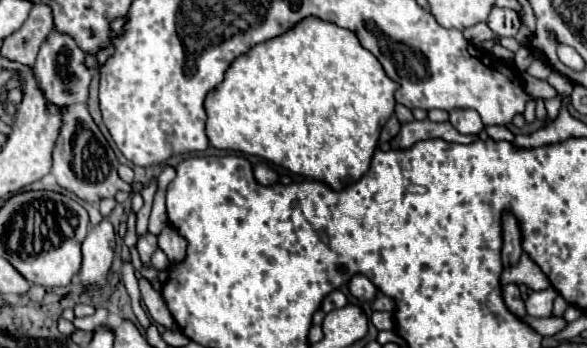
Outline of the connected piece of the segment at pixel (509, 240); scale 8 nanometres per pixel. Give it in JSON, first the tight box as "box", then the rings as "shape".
{"box":[502,214,522,268],"shape":[[[504,214],[504,246],[502,246],[504,268],[516,266],[520,254],[522,254],[522,246],[520,246],[520,232],[516,218],[512,214]]]}

